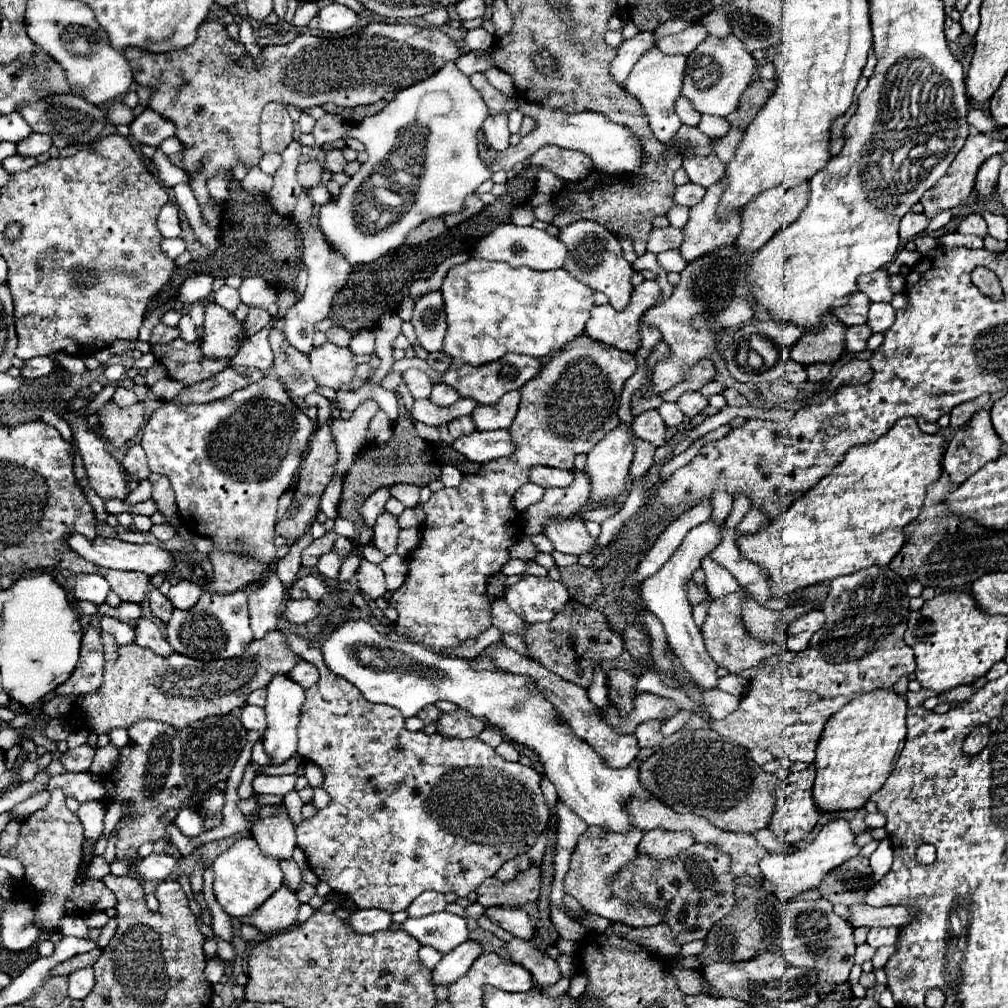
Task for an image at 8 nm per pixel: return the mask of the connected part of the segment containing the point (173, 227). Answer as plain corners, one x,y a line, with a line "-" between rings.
166,204
158,214
158,230
162,236
180,236
180,220
178,220
178,206

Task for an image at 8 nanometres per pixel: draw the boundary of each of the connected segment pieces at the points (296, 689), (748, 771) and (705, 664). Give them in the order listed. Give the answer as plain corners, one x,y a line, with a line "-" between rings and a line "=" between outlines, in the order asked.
274,674
270,684
266,686
266,690
268,690
268,694
266,694
264,710
266,710
266,718
268,718
268,728
266,728
262,742
264,742
264,750
272,758
272,764
282,764
288,758
296,756
296,744
298,744
296,724
298,724
300,706
304,704
304,690
288,674
=
698,730
694,736
674,742
668,748
658,748
640,766
642,784
654,796
676,812
692,812
706,818
720,830
756,832
766,828
774,814
776,784
774,774
766,774
750,756
748,750
726,740
714,730
=
712,520
698,524
686,534
684,542
674,552
674,556
656,574
648,576
638,588
644,608
660,618
660,622
664,624
664,632
666,632
670,648
678,656
682,668
688,672
692,682
698,684
698,688
702,690
714,690
718,686
718,674
716,674
714,660
704,648
700,628
692,620
692,604
688,600
688,582
692,580
692,574
700,568
700,560
708,552
712,552
720,544
720,540
722,540
722,526
716,526

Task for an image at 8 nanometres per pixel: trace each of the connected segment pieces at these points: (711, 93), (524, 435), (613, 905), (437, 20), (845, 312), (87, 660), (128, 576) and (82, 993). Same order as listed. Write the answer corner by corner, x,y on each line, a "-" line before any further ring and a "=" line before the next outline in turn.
708,34
708,38
702,44
698,44
698,48
688,56
682,96
686,96
700,114
724,118
738,108
738,100
752,82
754,70
756,60
746,50
742,40
738,40
734,34
728,34
724,38
=
582,334
566,344
562,352
556,352
550,362
546,362
542,370
520,388
520,408
514,424
508,428
510,434
514,434
514,456
482,464
482,470
478,474
464,476
460,486
456,488
442,488
434,492
432,498
422,504
422,508
426,510
422,540
408,558
406,582
398,590
394,590
390,598
390,604
398,612
398,622
394,626
398,634
426,644
428,648
442,650
456,648
466,638
478,638
490,628
490,600
486,596
486,580
488,576
500,572
500,568
510,558
508,548
522,538
522,528
520,524
516,524
520,520
520,514
510,506
514,492
528,482
530,466
542,464
572,470
574,456
578,452
590,452
602,440
602,436
614,430
620,422
618,400
622,386
634,372
636,360
632,354
592,340
588,334
=
588,826
586,832
578,838
578,844
570,858
570,870
564,878
564,892
574,896
582,908
586,908
590,914
598,914
608,918
610,922
626,922
630,926
656,926
662,922
662,912
658,912
652,906
646,906
644,902
624,902
622,898
614,896
612,892
612,880
618,876
618,872
628,866
632,860
636,860
638,852
636,846
642,840
644,832
634,830
628,834
618,834
604,830
600,826
=
440,8
440,10
434,10
434,12
430,12
430,14
424,14
422,18
424,18
424,22
430,24
430,26
442,26
442,24
448,22
448,12
446,12
444,8
=
854,292
854,294
850,294
848,302
844,306
840,306
840,308
834,308
832,314
838,320
842,320
844,326
856,326
856,324
866,322
868,306
870,306
870,300
862,292
=
88,626
84,638
82,638
82,650
80,660
74,668
74,674
56,688
58,694
88,694
96,692
102,684
102,672
104,672
104,650
100,644
100,632
92,626
=
108,570
106,580
124,602
144,602
150,582
150,578
142,576
142,572
118,572
118,570
=
82,968
82,970
76,970
70,974
68,996
72,1000
84,1000
92,988
94,988
94,970
92,968

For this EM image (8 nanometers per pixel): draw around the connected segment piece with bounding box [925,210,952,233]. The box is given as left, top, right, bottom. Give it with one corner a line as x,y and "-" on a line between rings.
945,210
939,214
937,214
934,218
931,219
928,228
926,228
926,232
930,233
931,231
938,230
944,227
952,218
952,213
950,210

